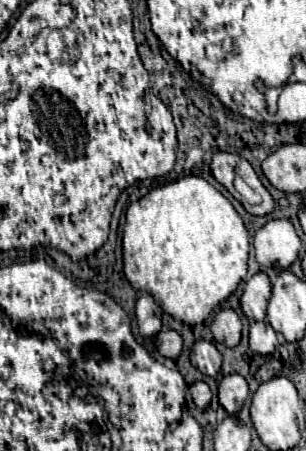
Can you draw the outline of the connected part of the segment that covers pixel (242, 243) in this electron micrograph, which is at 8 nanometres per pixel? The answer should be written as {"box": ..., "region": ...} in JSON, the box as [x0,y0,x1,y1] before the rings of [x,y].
{"box":[123,177,249,325],"region":[[[183,177],[163,187],[151,189],[145,197],[131,203],[123,227],[123,271],[135,291],[147,291],[155,303],[173,319],[189,325],[203,323],[247,275],[249,233],[243,219],[213,185],[203,177]]]}

